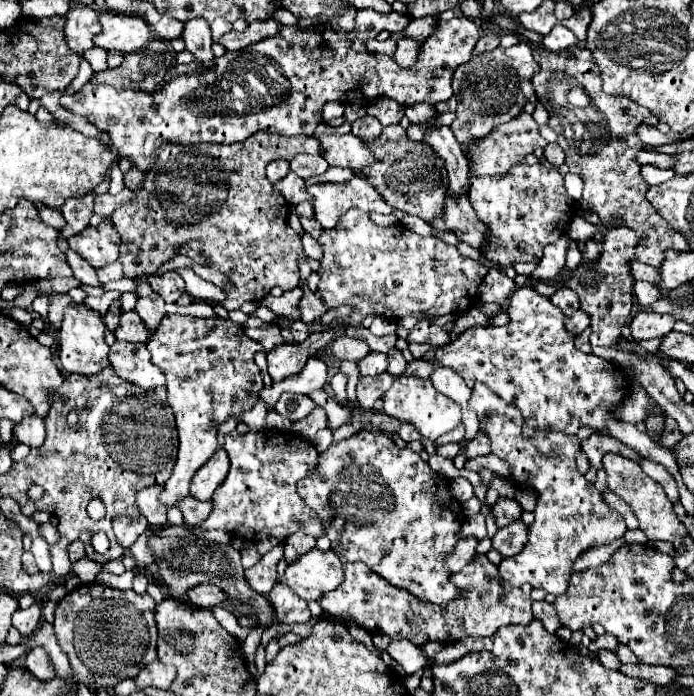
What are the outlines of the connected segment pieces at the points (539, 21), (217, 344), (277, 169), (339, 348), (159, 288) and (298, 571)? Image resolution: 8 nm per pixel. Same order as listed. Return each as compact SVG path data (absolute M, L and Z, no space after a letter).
M541 3L533 13L521 13L519 23L529 31L547 35L551 31L551 27L559 21L553 15L553 3Z
M165 315L163 321L161 321L161 325L157 327L157 331L153 333L153 337L147 341L147 349L149 349L151 355L153 355L153 363L155 363L157 367L161 367L161 369L165 371L165 375L167 375L167 401L169 401L169 405L171 405L171 409L173 409L173 415L175 415L175 421L177 421L177 431L179 431L179 453L177 453L177 463L175 463L175 469L173 469L169 481L165 483L165 489L159 493L159 501L161 501L163 505L175 507L177 503L181 503L181 501L189 495L191 477L193 477L193 475L197 473L197 469L201 469L201 467L207 463L207 459L217 451L217 427L219 427L221 423L225 423L229 417L233 417L235 413L251 411L253 405L257 403L257 395L259 395L259 391L263 389L263 379L261 379L261 371L259 371L259 367L257 367L257 363L255 363L253 357L255 357L255 353L261 351L263 347L261 347L259 343L251 341L251 339L243 333L243 327L241 327L239 323L235 323L235 321L231 321L231 319L197 319L197 317L183 317L183 315Z
M271 161L271 163L267 165L267 179L269 179L271 183L283 179L287 173L289 173L289 163L287 163L287 161Z
M339 335L335 339L335 343L331 345L331 355L335 359L351 359L351 361L359 361L369 353L369 345L363 339L355 339L355 337L347 337L347 335Z
M167 271L163 275L147 275L147 281L167 303L175 303L185 291L185 283L177 271Z
M315 547L287 565L279 581L289 585L305 601L319 601L323 593L343 583L343 563L335 551L321 551Z

